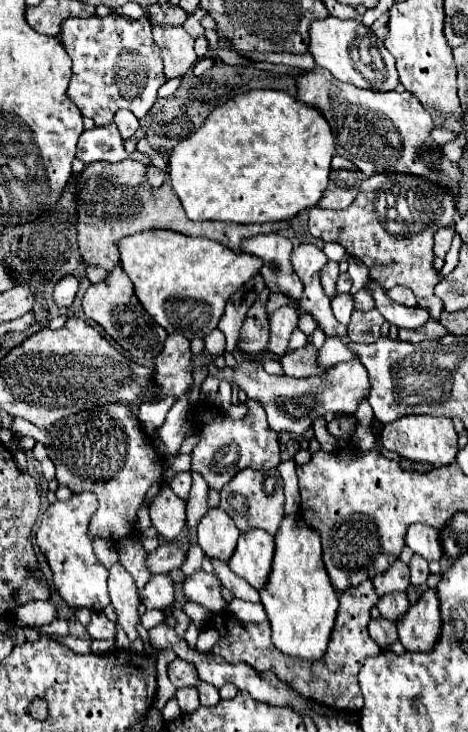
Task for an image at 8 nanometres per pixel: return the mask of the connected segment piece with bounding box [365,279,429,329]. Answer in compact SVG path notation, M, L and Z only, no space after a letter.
M369 279L367 285L365 285L365 289L373 295L377 311L379 311L391 325L397 325L399 329L417 329L417 327L421 327L423 323L429 321L429 313L427 313L425 309L405 307L405 305L399 305L399 303L391 301L391 299L387 297L387 291L379 285L379 281Z

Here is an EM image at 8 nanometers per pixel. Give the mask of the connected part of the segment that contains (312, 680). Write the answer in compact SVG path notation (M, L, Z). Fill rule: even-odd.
M371 579L339 595L337 619L335 619L329 649L323 661L313 663L313 661L303 661L303 659L283 655L281 651L275 649L275 645L271 645L271 625L267 625L267 621L265 623L243 623L243 621L237 621L229 611L213 615L209 621L209 625L213 625L219 631L219 641L215 643L211 653L223 657L227 663L233 663L233 665L245 663L257 671L271 671L279 677L279 681L285 681L301 697L317 701L339 713L355 715L363 707L361 689L357 685L357 673L361 669L361 661L381 653L379 645L367 633L367 625L371 619L369 611L373 605L377 605L377 601L379 597L373 589Z

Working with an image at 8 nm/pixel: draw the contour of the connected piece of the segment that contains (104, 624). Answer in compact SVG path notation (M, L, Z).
M93 613L91 623L87 625L87 631L93 639L115 639L117 633L117 625L113 621L109 621L103 613Z

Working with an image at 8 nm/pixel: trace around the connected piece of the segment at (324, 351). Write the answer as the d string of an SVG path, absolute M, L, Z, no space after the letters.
M333 337L333 339L325 339L325 345L321 347L321 351L317 355L317 365L321 369L325 369L325 367L333 367L341 361L349 361L353 357L355 355L347 351L347 345L343 345L339 341L339 337Z

